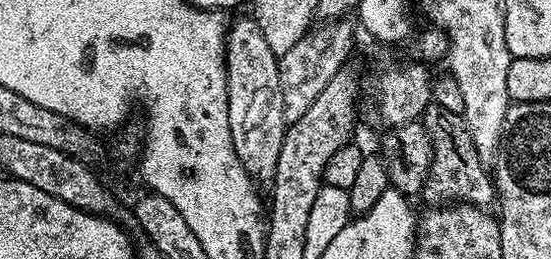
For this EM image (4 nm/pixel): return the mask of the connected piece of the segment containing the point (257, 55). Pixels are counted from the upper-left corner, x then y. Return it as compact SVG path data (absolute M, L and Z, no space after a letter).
M245 16L229 25L225 42L227 112L234 152L257 184L271 183L278 168L287 122L283 111L279 57L271 51L255 18Z

